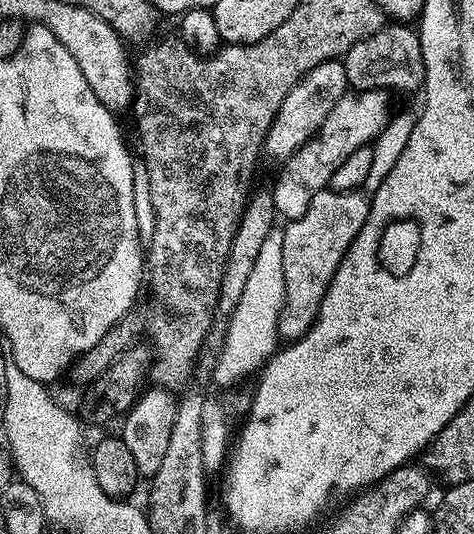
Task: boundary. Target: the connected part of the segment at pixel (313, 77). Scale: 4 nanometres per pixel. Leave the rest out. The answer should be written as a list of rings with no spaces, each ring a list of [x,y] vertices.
[[[341,60],[325,61],[312,67],[312,71],[304,74],[292,87],[292,91],[284,95],[284,103],[280,103],[280,111],[266,136],[265,152],[279,159],[291,157],[305,141],[311,140],[321,130],[332,107],[340,103],[340,99],[346,96],[349,89],[346,67]]]

